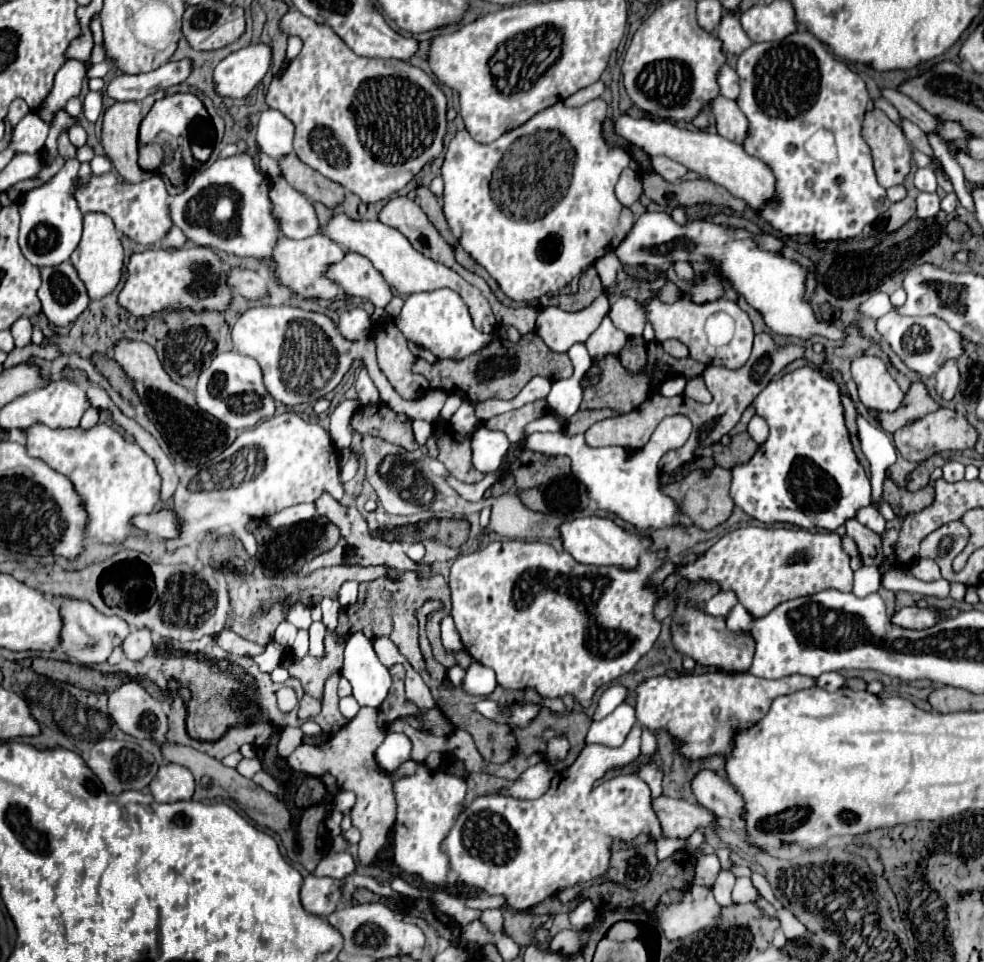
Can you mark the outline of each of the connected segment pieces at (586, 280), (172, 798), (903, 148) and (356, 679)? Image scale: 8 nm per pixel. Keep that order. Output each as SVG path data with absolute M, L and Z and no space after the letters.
M589 267L579 281L579 291L575 295L561 295L561 297L553 297L553 305L561 307L563 311L581 311L585 309L595 297L599 297L603 293L603 285L597 277L597 271L593 267Z
M167 763L159 767L155 779L149 785L157 803L175 803L175 801L189 801L195 793L195 781L189 769L181 765Z
M873 109L865 115L863 137L873 151L879 183L885 189L903 185L911 169L911 151L903 131L881 109Z
M355 633L347 639L341 675L349 679L353 697L361 707L381 707L391 689L389 669L377 659L373 643L363 633Z

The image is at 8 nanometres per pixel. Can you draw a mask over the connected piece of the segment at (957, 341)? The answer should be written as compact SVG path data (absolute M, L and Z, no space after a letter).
M895 309L889 311L887 315L877 319L877 333L881 335L883 341L891 345L891 349L899 355L899 359L915 373L923 377L935 375L945 361L949 359L959 359L963 355L963 337L959 331L953 331L943 319L935 315L927 317L905 317L899 315Z

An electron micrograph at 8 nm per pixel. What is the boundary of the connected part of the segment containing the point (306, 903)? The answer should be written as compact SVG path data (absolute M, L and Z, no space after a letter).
M309 875L301 885L301 903L305 911L317 917L327 917L335 911L337 901L341 899L341 881L331 877Z

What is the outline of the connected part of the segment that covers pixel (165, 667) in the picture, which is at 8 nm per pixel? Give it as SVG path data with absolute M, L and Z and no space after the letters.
M203 637L193 643L163 639L161 643L153 645L153 649L147 653L145 659L137 663L137 673L141 677L151 679L159 687L165 687L167 679L173 677L183 687L191 689L193 699L189 701L189 709L187 709L187 733L193 739L217 741L229 727L237 723L245 723L245 715L237 715L237 711L233 711L233 703L229 703L229 695L233 695L233 691L241 691L241 695L245 695L249 703L257 703L257 707L261 707L261 711L265 711L265 715L273 719L275 727L285 727L285 725L299 727L297 711L285 715L277 709L275 695L281 683L273 683L267 673L259 671L253 659L235 657L223 651L213 637Z

